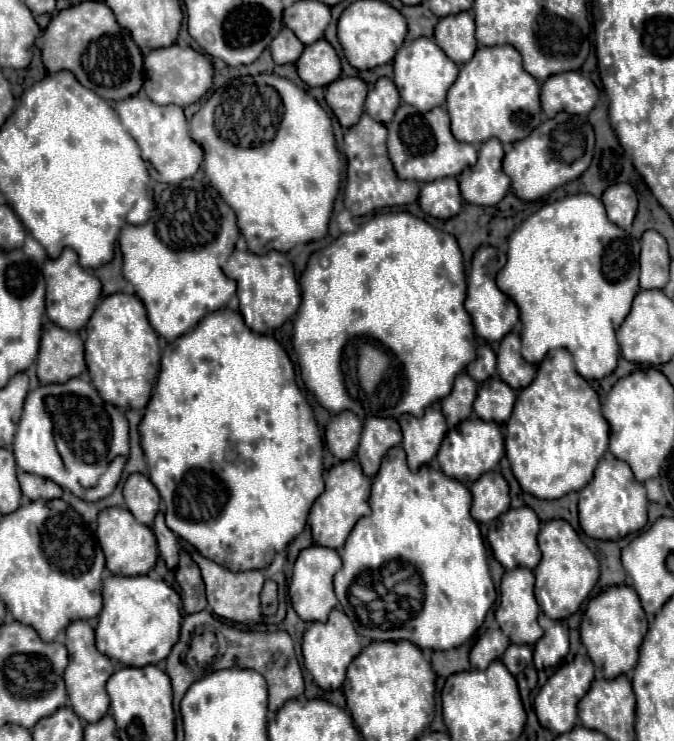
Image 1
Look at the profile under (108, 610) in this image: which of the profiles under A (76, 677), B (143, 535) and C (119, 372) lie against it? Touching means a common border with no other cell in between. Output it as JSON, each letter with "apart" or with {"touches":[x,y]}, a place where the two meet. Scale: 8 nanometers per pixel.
{"A":{"touches":[98,649]},"B":{"touches":[129,575]},"C":"apart"}

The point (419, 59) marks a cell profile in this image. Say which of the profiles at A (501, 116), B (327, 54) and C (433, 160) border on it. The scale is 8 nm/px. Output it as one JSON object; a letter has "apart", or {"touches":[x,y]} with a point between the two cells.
{"A":{"touches":[451,85]},"B":"apart","C":{"touches":[418,109]}}

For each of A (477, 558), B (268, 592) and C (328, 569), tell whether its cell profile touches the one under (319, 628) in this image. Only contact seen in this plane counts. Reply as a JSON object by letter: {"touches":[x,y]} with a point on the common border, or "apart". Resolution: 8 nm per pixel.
{"A":{"touches":[351,622]},"B":"apart","C":{"touches":[327,617]}}

